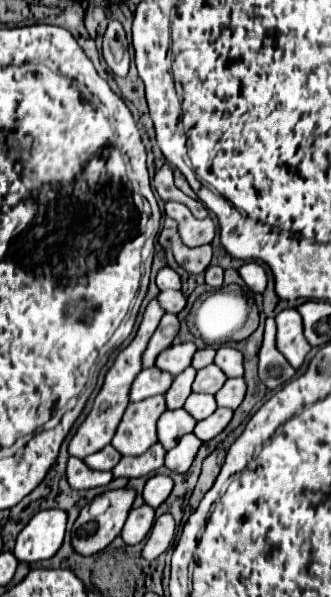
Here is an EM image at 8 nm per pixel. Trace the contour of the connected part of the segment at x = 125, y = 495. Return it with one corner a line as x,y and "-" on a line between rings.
116,489
116,491
108,491
106,497
110,499
110,507
98,517
88,517
86,531
82,529
80,521
72,525
72,547
78,555
100,553
104,547
112,543
116,535
120,535
120,529
128,517
136,491

